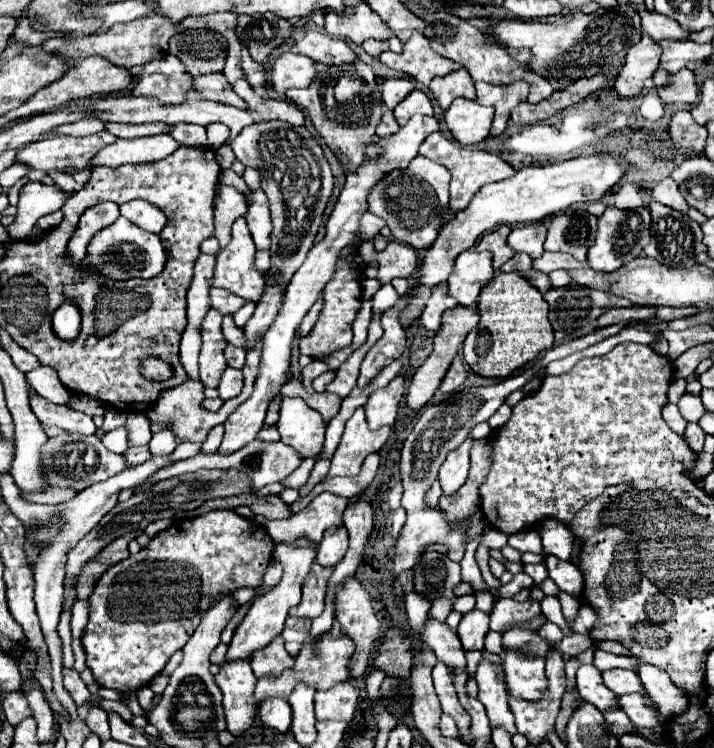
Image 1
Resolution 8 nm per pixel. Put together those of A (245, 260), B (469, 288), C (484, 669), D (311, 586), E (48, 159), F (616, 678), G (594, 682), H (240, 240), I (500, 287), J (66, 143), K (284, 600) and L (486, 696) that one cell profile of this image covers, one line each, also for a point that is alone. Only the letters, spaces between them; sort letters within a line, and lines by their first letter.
A H
B
C L
D
E J
F
G
I
K

